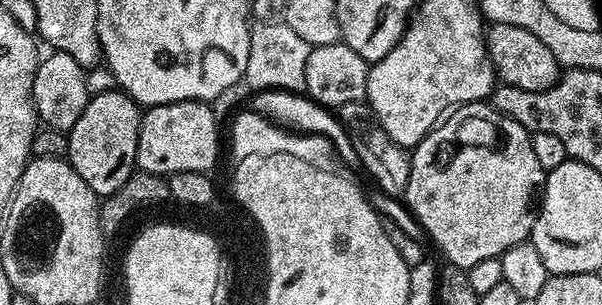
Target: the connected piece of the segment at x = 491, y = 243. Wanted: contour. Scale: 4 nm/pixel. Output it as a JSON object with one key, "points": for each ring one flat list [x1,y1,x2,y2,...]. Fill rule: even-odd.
{"points":[[508,126,510,144,506,152,494,154,494,136,488,142,484,154,480,146,460,150,452,142,452,150,458,156,468,156,472,162,476,156,488,156,490,164,494,156,492,174,470,174,470,170,454,170,450,166,446,172,438,172,432,160,432,140,426,136,420,141,410,157,410,177,406,187,404,203,414,211,418,224,434,239,434,244,447,256,446,260,458,268,468,269,484,258,500,258,508,249,523,243,534,227,530,199,539,191,544,173,536,154,532,151,531,133,524,126]]}

